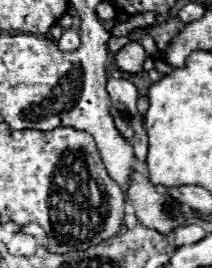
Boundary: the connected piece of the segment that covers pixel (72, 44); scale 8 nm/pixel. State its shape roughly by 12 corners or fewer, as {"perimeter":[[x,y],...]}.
{"perimeter":[[66,29],[58,41],[62,51],[74,51],[80,45],[80,35]]}

